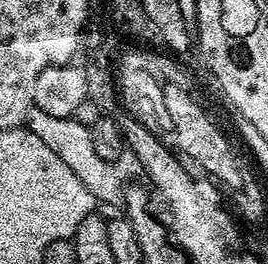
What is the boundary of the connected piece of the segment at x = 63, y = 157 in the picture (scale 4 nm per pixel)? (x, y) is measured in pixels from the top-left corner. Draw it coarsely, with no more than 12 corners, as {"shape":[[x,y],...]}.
{"shape":[[30,109],[27,129],[79,176],[94,203],[120,207],[126,187],[76,117]]}

